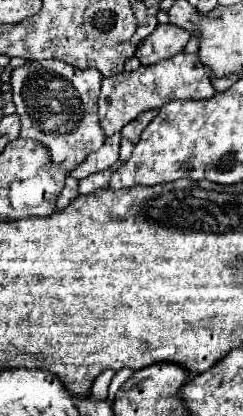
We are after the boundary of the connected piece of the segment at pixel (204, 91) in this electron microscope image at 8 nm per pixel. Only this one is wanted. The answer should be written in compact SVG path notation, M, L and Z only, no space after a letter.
M180 52L174 58L158 62L156 66L140 68L138 72L126 72L116 78L104 78L102 92L98 98L100 128L106 136L112 136L114 132L120 132L122 126L132 122L138 114L152 108L162 108L170 98L206 100L206 98L212 98L214 94L216 94L216 88L212 86L208 72L200 66L198 55Z

